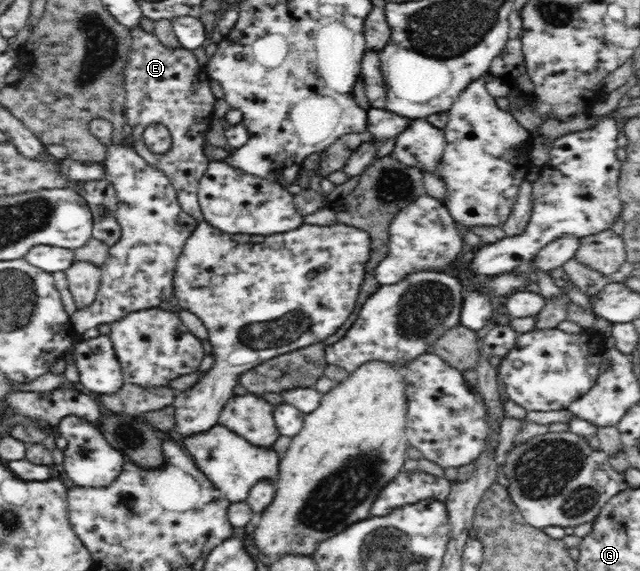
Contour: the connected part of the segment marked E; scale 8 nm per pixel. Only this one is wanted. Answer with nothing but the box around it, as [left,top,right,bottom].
[123,26,218,221]

